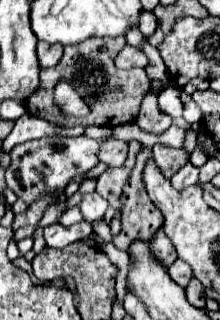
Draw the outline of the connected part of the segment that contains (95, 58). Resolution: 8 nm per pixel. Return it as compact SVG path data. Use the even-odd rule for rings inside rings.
M103 38L103 40L91 40L91 42L81 42L79 46L67 46L63 58L59 60L57 66L53 68L41 68L39 78L41 84L39 88L25 100L27 112L31 116L39 116L43 120L55 122L55 124L63 124L65 118L61 116L59 108L53 104L53 86L57 84L57 80L65 78L69 80L77 92L89 102L91 106L91 114L89 118L85 118L81 124L95 124L95 126L119 126L119 124L127 124L131 120L137 118L139 114L139 104L141 98L145 96L145 92L149 90L151 82L145 70L117 70L113 66L113 58L115 54L127 44L125 38ZM119 86L121 92L113 92L113 88Z

